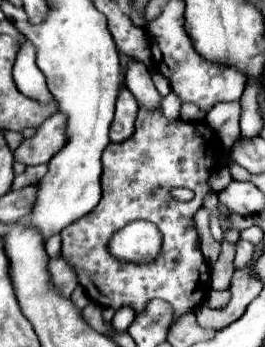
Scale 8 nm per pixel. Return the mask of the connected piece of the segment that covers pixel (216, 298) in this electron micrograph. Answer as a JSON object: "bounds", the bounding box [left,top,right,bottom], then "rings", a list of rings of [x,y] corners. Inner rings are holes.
{"bounds":[204,289,230,309],"rings":[[[212,289],[212,291],[208,291],[204,305],[212,307],[212,309],[222,309],[228,305],[228,301],[230,301],[230,291],[214,291]]]}

